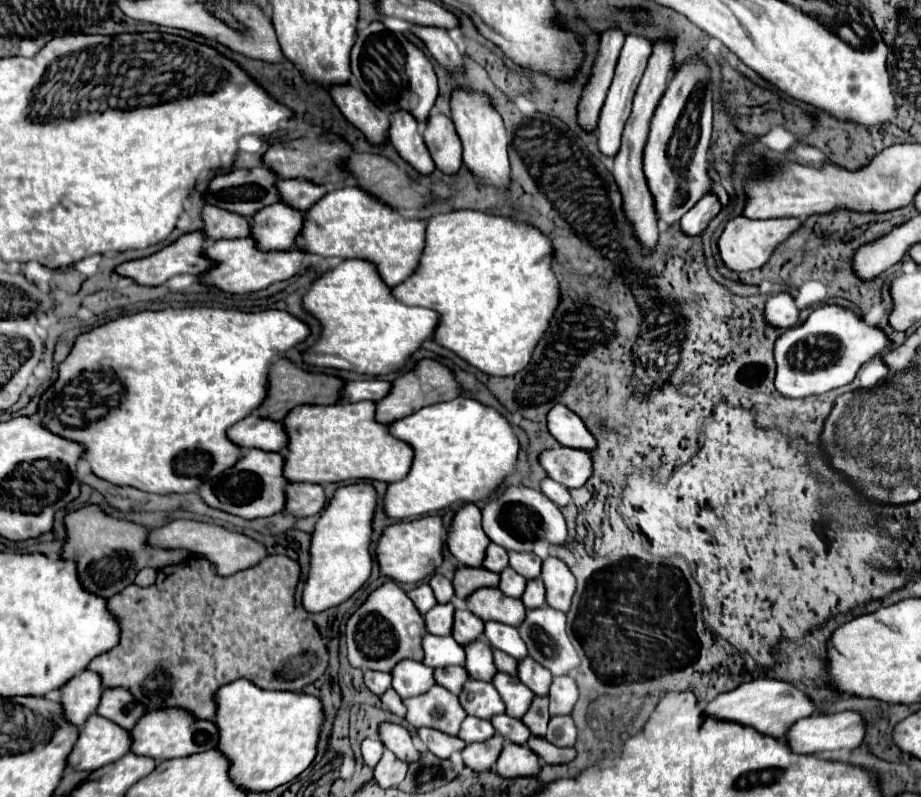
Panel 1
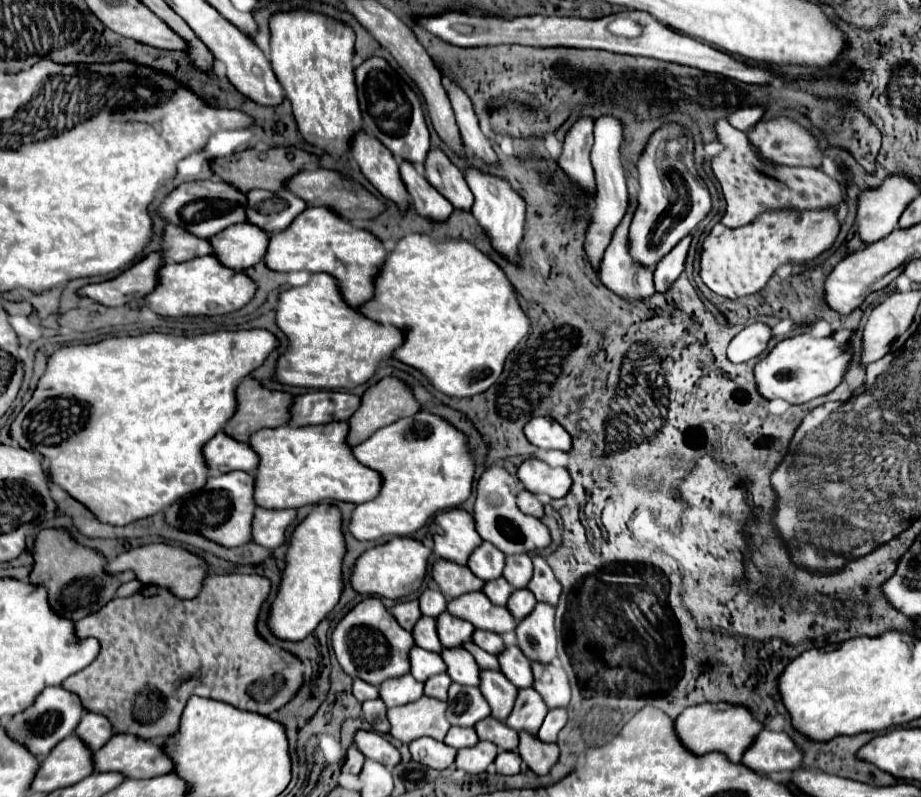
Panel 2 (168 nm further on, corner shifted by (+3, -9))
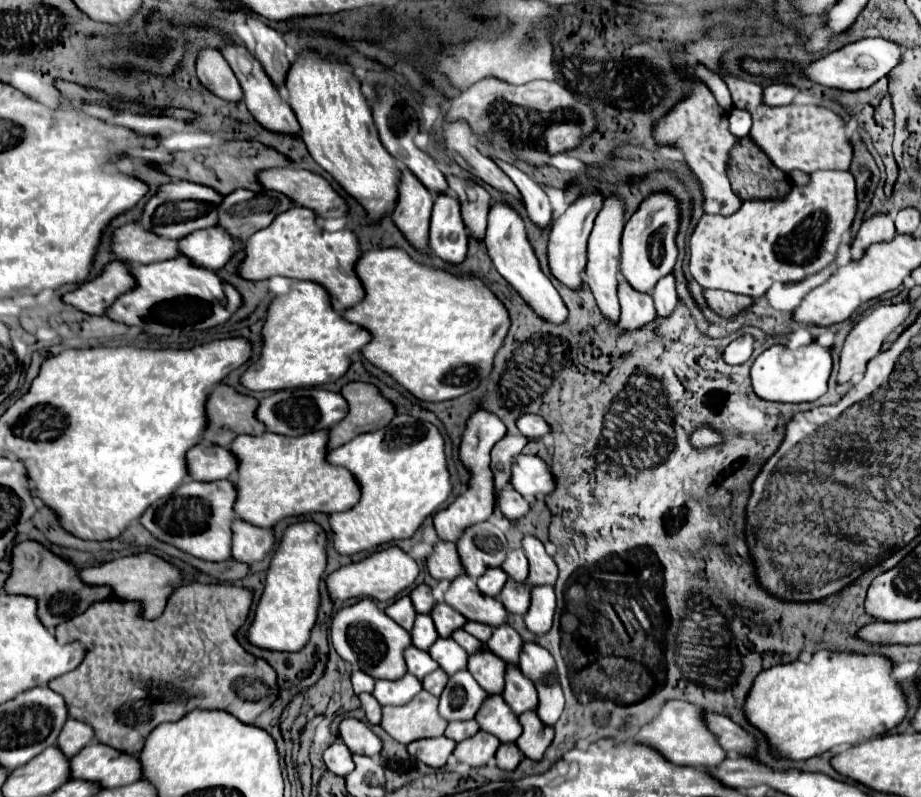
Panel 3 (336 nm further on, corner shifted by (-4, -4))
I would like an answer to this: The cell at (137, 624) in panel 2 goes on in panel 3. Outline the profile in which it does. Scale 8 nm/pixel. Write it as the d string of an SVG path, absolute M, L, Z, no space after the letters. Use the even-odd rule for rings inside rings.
M186 584L180 586L168 600L164 612L156 620L142 616L142 602L126 602L110 598L92 604L82 616L68 620L56 628L60 644L74 640L90 644L90 650L82 664L50 682L54 692L60 692L68 704L72 718L88 722L96 730L96 738L102 744L120 748L122 752L138 754L146 736L162 722L176 722L194 708L202 710L226 710L238 720L252 724L266 708L270 708L280 694L278 674L264 660L250 654L238 642L238 630L250 614L254 592L232 584Z

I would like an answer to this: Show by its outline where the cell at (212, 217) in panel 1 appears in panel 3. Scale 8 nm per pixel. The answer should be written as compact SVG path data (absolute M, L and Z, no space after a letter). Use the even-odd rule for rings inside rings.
M126 224L114 232L114 252L116 258L128 264L150 264L180 256L178 240L158 236L138 224Z

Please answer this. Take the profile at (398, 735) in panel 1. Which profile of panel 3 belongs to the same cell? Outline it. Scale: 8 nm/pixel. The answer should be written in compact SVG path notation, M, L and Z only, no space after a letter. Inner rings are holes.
M354 718L344 720L340 724L340 736L354 754L378 756L382 752L382 740L362 720L354 720Z

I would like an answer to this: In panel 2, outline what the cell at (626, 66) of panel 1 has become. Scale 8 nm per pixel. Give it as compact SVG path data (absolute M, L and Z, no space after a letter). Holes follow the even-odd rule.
M615 117L597 119L595 143L591 149L591 163L597 177L597 195L595 195L595 205L591 211L591 221L589 221L589 227L585 233L585 245L583 245L589 265L597 271L599 271L603 253L615 233L615 225L619 225L619 221L623 219L623 213L627 211L627 201L629 201L629 193L625 187L625 173L623 173L623 165L619 157L619 145L621 145L621 123Z

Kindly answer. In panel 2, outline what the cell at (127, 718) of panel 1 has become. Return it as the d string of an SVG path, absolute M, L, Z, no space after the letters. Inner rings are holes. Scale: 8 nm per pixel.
M85 711L75 729L75 735L79 735L79 739L87 745L87 749L95 751L113 737L113 729L111 729L111 723L103 715Z

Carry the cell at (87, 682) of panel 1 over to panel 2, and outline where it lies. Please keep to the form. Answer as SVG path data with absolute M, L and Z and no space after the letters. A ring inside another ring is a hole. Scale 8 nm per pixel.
M47 687L43 689L43 693L39 693L37 701L33 701L21 713L15 713L3 725L3 729L7 729L7 733L11 733L15 741L23 741L23 745L27 745L31 753L35 753L35 757L43 759L59 741L63 741L67 735L75 731L81 715L83 715L83 707L75 693L69 693L63 687Z

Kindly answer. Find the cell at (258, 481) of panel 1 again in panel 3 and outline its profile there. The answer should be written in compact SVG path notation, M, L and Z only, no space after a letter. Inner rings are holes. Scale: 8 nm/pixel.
M232 480L214 482L186 482L174 494L156 500L140 518L158 540L168 542L196 558L222 562L230 558L232 552L232 522L236 520L234 504L238 500L238 490Z

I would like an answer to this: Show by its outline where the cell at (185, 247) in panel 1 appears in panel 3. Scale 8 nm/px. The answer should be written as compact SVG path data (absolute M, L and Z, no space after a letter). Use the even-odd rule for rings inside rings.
M114 260L106 266L106 270L100 276L64 294L64 302L76 306L86 314L104 314L110 308L110 304L114 304L116 298L136 288L134 284L136 278L130 272L128 262Z

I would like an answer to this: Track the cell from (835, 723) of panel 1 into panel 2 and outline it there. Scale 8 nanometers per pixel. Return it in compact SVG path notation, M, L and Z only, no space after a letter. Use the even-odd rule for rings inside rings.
M765 729L755 737L755 745L743 753L745 767L771 775L777 771L793 771L801 763L801 751L785 733L773 733Z

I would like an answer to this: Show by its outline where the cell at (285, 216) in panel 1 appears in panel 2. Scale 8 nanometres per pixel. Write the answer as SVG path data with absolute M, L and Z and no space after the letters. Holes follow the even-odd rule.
M239 223L223 229L223 233L217 233L209 241L215 249L213 255L219 257L223 265L227 265L229 269L247 269L263 259L269 233L255 225Z

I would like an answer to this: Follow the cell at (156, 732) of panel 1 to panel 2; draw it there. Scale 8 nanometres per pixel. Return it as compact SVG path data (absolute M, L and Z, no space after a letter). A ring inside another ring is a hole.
M119 735L119 737L111 737L111 741L107 741L107 745L103 745L101 749L97 749L93 753L95 759L95 771L97 773L121 773L127 779L151 779L151 777L159 777L165 773L173 771L173 763L167 759L167 755L157 747L157 745L149 745L147 741L139 741L133 735Z

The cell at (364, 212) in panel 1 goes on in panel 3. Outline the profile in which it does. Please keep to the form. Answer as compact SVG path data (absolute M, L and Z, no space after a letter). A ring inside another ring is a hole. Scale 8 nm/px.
M294 206L290 212L278 216L270 228L262 228L262 232L246 242L246 260L240 266L240 276L248 280L266 280L272 276L314 280L330 292L334 298L332 306L338 308L338 312L344 312L364 298L364 286L356 274L356 262L360 256L362 250L354 232L328 232L310 208Z

